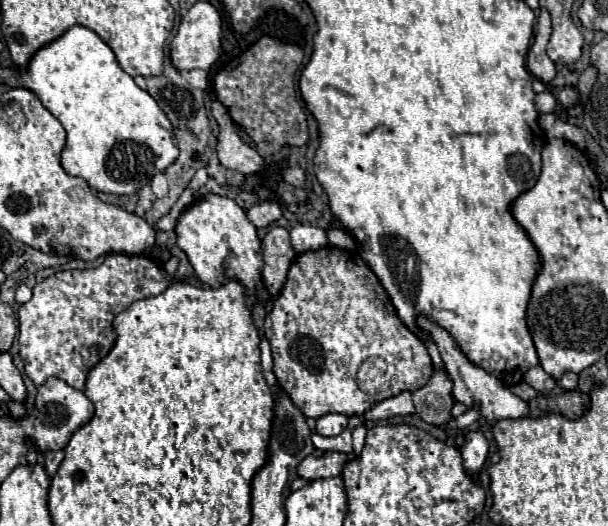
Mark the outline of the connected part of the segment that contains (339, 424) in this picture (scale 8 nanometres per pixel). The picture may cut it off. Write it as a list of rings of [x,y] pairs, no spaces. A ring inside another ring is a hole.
[[[324,414],[316,420],[316,432],[320,436],[338,436],[348,426],[348,418],[344,414]]]

